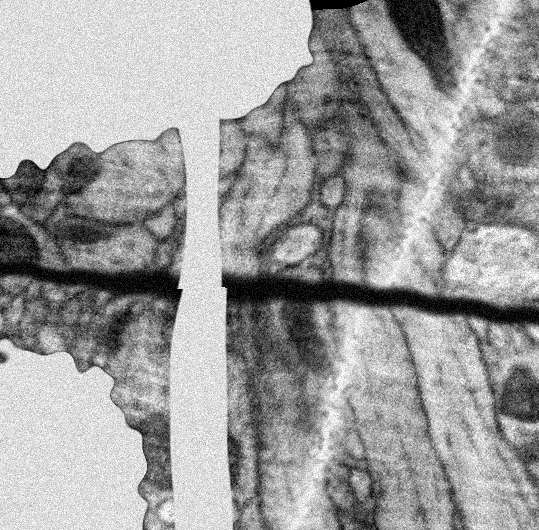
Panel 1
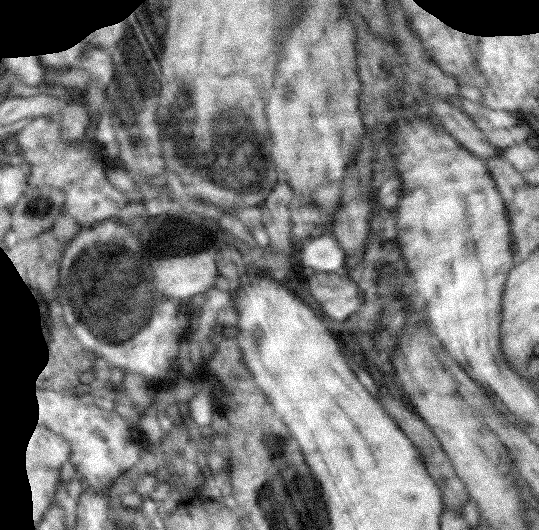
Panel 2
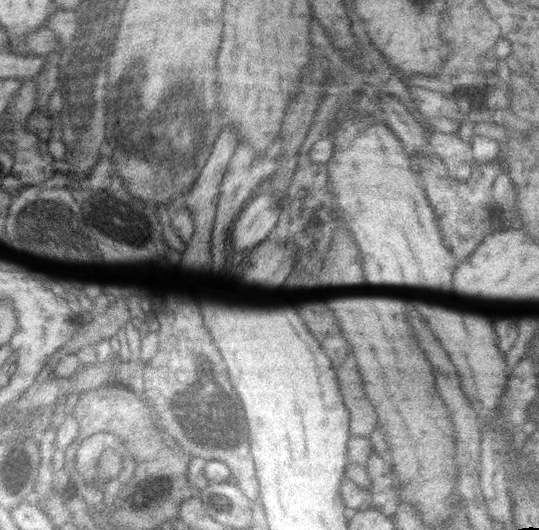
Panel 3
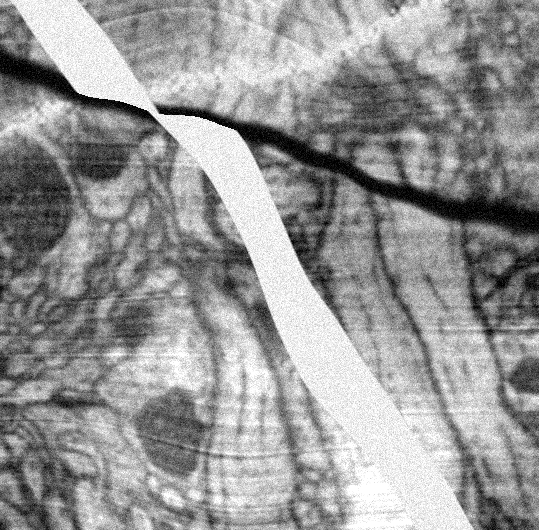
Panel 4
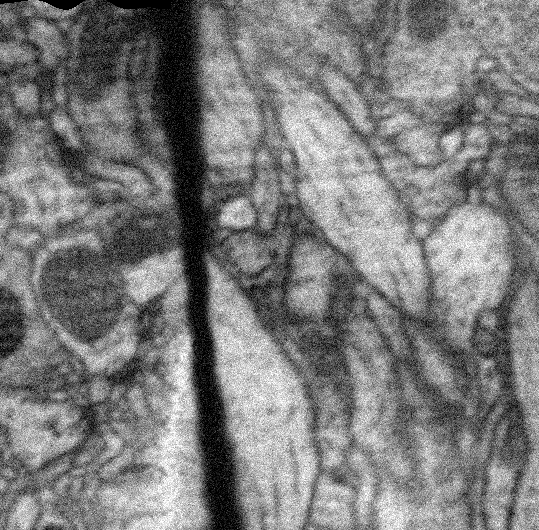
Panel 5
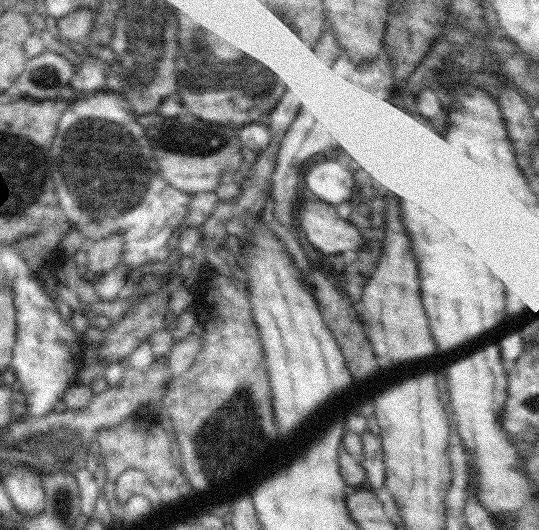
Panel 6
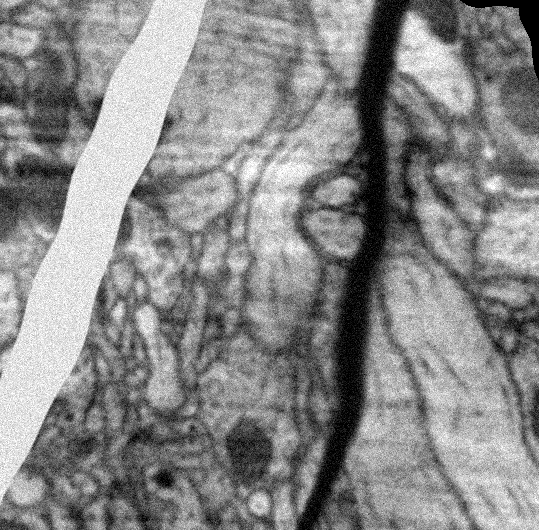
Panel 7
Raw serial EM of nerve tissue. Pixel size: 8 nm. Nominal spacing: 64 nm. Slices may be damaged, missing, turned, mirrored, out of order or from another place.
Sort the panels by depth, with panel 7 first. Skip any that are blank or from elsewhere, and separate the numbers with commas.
7, 1, 4, 6, 3, 2, 5

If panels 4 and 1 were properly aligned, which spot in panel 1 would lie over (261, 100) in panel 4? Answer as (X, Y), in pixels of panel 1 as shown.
(268, 160)

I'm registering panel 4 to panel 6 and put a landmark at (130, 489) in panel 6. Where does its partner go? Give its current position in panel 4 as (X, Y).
(68, 444)

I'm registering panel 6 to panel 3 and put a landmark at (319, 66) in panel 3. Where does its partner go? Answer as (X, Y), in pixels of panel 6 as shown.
(428, 0)

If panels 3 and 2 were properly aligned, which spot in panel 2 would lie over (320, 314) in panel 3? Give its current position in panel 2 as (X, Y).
(393, 400)

